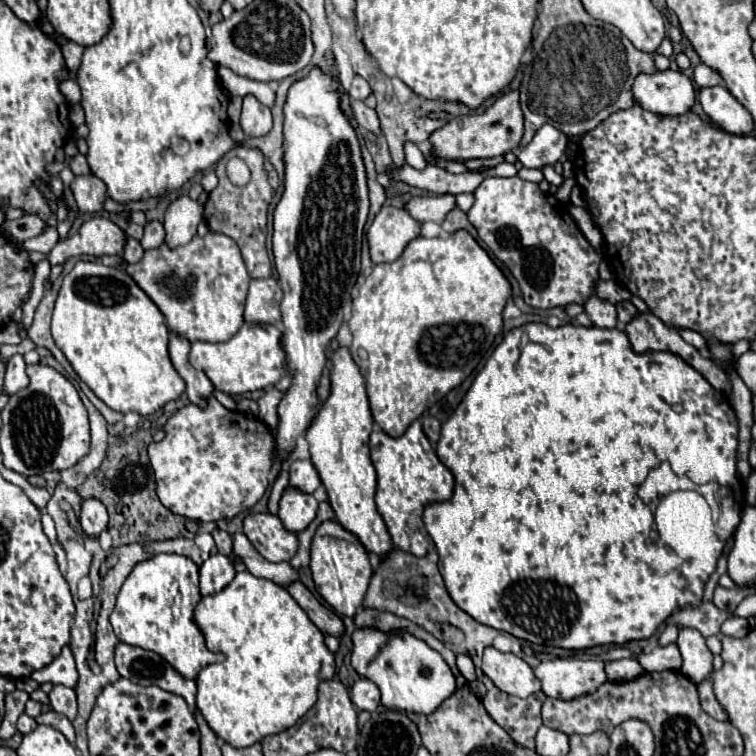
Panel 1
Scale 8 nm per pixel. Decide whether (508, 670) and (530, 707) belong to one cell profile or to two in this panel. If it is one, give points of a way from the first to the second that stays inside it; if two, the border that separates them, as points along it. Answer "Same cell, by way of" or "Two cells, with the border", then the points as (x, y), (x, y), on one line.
Two cells, with the border (482, 676), (488, 677), (506, 694), (511, 694), (518, 698), (528, 698), (528, 696), (541, 691)

